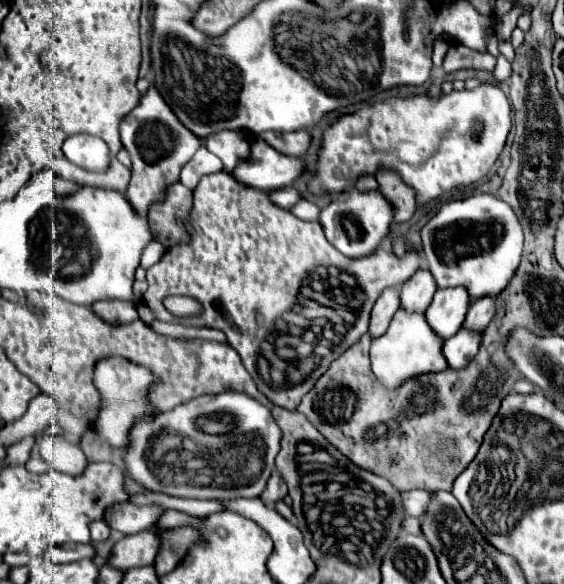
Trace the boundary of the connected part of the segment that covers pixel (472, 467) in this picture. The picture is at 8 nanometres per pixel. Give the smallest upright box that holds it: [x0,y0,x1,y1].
[453,448,487,526]

